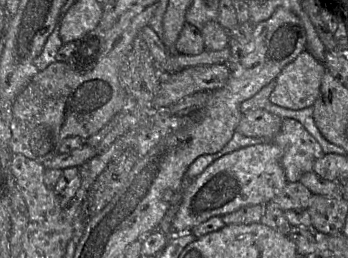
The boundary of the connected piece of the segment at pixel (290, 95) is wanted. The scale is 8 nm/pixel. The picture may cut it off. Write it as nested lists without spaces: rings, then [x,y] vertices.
[[[304,50],[276,77],[276,86],[270,95],[271,103],[291,110],[313,106],[325,72],[325,65]]]

